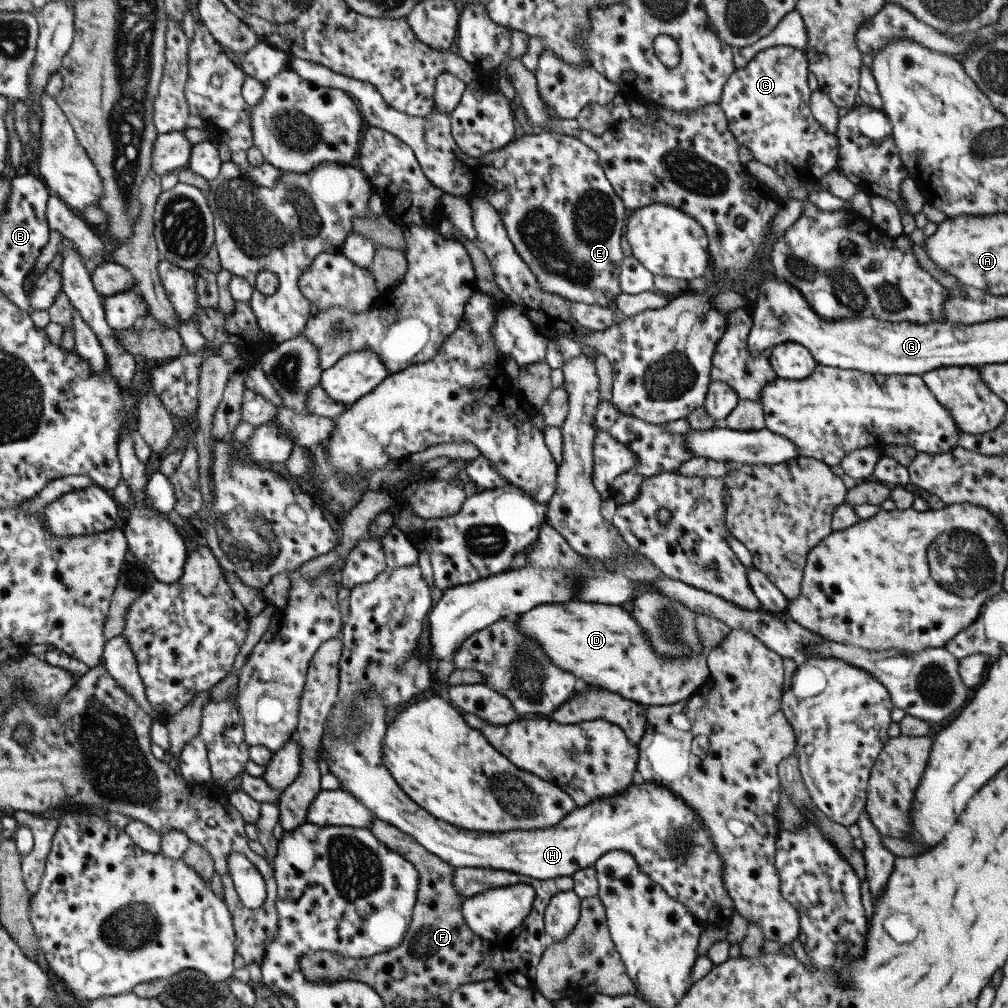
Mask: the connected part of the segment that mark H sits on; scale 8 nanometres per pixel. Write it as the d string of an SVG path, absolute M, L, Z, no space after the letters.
M367 691L367 695L357 695L357 697L353 697L351 699L351 704L359 710L361 716L359 716L359 721L357 721L357 735L353 735L353 727L349 727L347 725L347 729L345 729L345 735L343 737L335 737L335 731L333 733L323 733L320 744L325 748L325 762L327 762L327 766L324 767L324 771L333 774L339 782L341 782L341 790L343 792L349 792L355 800L359 800L367 810L373 812L375 818L379 820L385 821L387 824L394 826L408 834L409 836L413 837L417 844L421 845L422 848L425 848L425 851L437 856L442 862L449 864L451 867L455 868L481 868L481 869L492 869L493 871L507 871L513 874L519 874L520 876L525 876L529 878L533 878L535 880L545 880L551 878L557 878L561 876L571 877L577 870L583 868L591 868L593 867L593 863L597 861L603 854L614 852L615 850L623 850L626 851L628 854L631 854L635 858L635 863L637 864L640 871L643 872L647 878L651 878L652 883L657 884L669 897L673 897L673 900L677 900L680 904L685 906L685 909L692 914L692 916L699 921L701 924L711 925L714 928L727 928L727 924L734 914L734 907L732 901L729 898L729 894L727 894L727 890L723 888L723 884L721 881L721 863L722 859L720 858L720 854L717 855L714 852L713 845L709 841L709 832L703 828L703 822L695 816L695 812L691 810L691 808L687 808L685 804L683 804L683 800L681 798L677 798L671 790L667 790L667 788L663 788L663 786L657 786L657 784L649 784L649 782L642 782L640 779L637 779L635 782L631 782L630 785L621 792L621 794L617 794L617 796L607 796L607 798L601 798L601 800L597 800L596 802L589 802L587 806L581 806L573 809L571 812L567 813L559 823L555 826L535 829L535 830L509 830L503 832L483 832L483 831L470 831L464 828L459 828L449 824L447 822L443 822L434 816L431 816L428 812L425 812L423 808L417 806L404 792L397 786L397 782L393 780L391 774L387 772L387 768L383 766L383 762L381 762L381 739L383 739L383 735L385 735L385 727L387 725L387 716L385 716L385 707L383 707L383 703L381 703L381 699L379 697L375 697L377 691Z

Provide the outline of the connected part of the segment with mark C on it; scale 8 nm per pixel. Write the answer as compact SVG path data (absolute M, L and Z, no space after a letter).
M788 46L761 49L743 68L725 80L719 106L735 142L779 176L796 176L815 183L836 167L838 141L811 116L807 86L807 61L802 51Z

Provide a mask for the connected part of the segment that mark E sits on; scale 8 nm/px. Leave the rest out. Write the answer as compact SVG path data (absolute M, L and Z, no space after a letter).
M291 58L288 66L291 71L314 85L333 87L349 93L359 104L364 124L385 130L409 146L425 178L443 193L467 200L487 200L487 204L499 213L515 252L529 267L543 291L557 294L572 302L601 306L607 306L608 300L615 300L615 296L621 293L619 271L625 254L621 252L620 242L621 230L627 217L625 206L609 184L595 152L580 140L553 130L541 130L537 134L524 134L503 148L482 154L481 157L467 157L451 137L450 113L439 111L435 104L427 117L412 117L387 105L377 89L369 83L347 78L301 58Z

